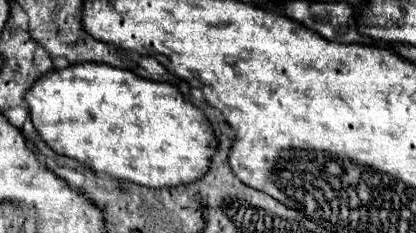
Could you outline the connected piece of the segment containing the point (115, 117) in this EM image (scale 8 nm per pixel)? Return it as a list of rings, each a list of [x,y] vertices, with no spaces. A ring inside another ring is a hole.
[[[83,62],[71,64],[63,70],[51,70],[51,74],[41,76],[25,92],[23,100],[29,106],[29,116],[37,134],[53,152],[73,158],[93,172],[103,172],[117,180],[151,188],[189,184],[207,172],[209,158],[215,152],[215,136],[203,118],[203,112],[185,102],[175,86],[167,82],[153,82],[107,64]]]

